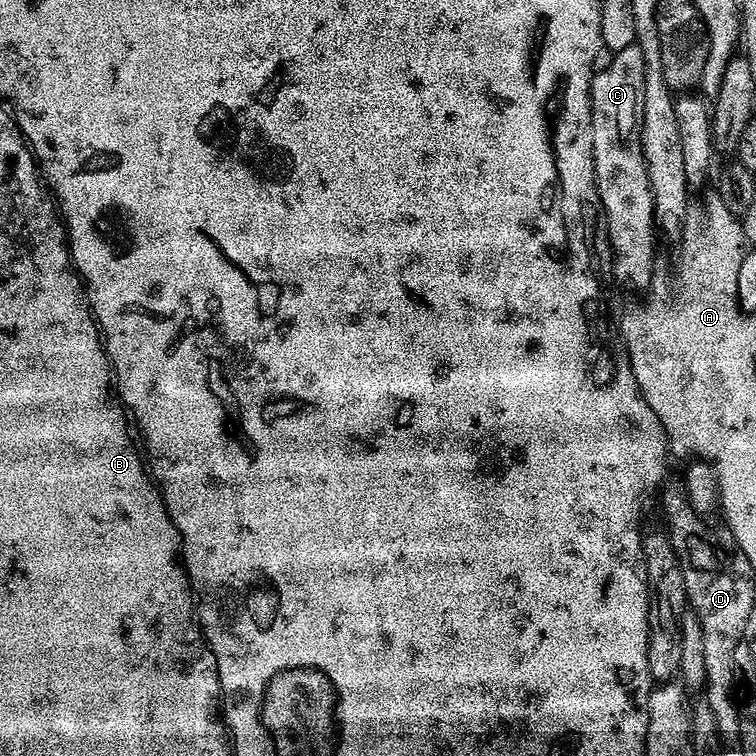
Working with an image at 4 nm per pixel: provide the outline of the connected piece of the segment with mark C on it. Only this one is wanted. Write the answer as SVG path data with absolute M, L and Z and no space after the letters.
M631 44L626 50L614 52L614 62L606 70L592 78L592 157L596 175L596 193L600 199L602 228L608 231L608 244L612 247L612 272L620 284L628 288L647 289L652 277L652 187L648 185L646 166L640 149L640 124L642 102L646 94L646 62L642 62L642 50Z

